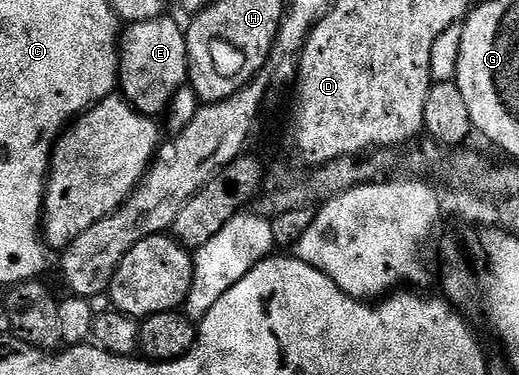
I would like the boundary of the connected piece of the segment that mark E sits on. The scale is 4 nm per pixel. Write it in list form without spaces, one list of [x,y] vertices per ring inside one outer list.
[[[162,17],[128,24],[119,39],[119,91],[140,115],[158,117],[169,107],[173,94],[191,79],[186,28]]]

